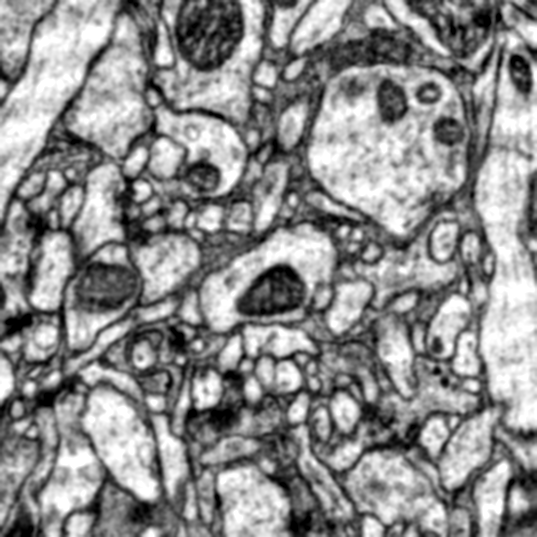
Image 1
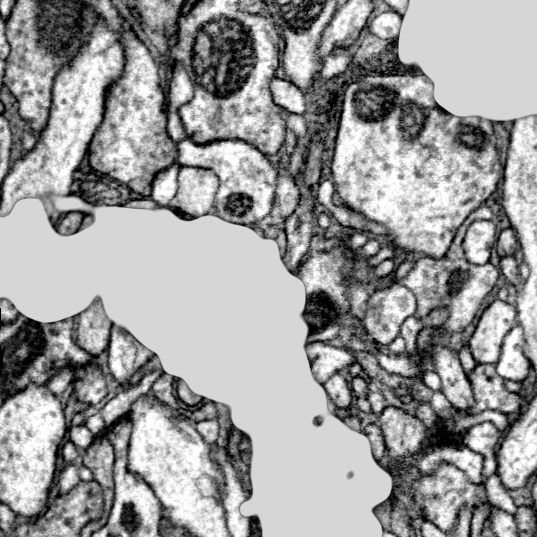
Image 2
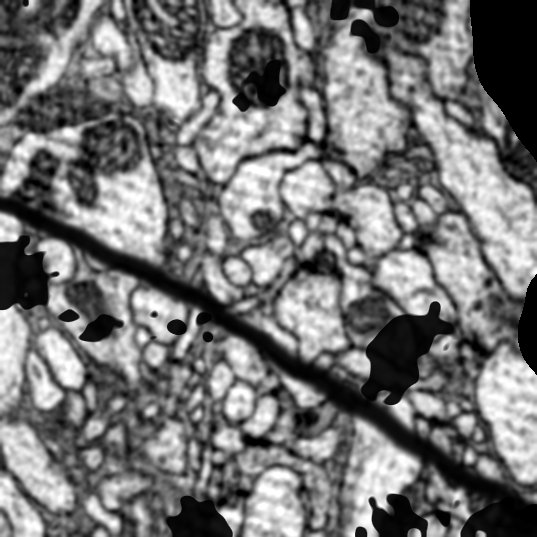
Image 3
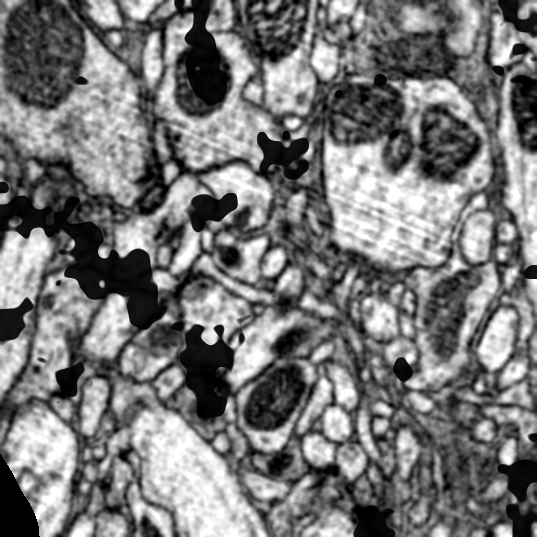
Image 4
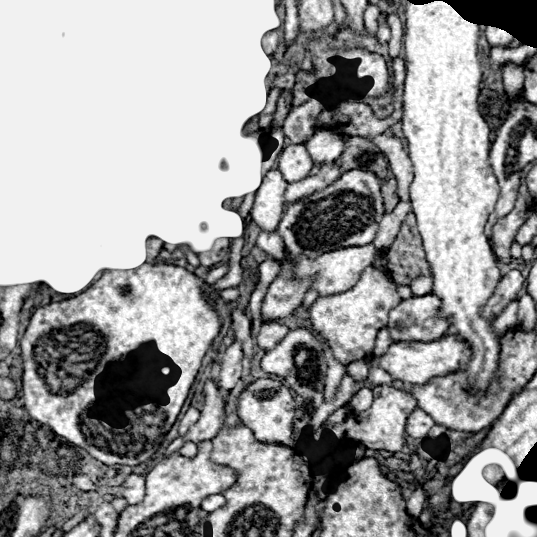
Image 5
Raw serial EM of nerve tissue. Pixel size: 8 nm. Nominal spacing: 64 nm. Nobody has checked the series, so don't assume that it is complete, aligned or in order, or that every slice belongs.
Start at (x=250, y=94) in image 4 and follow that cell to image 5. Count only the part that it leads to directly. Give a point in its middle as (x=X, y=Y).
(x=212, y=502)

